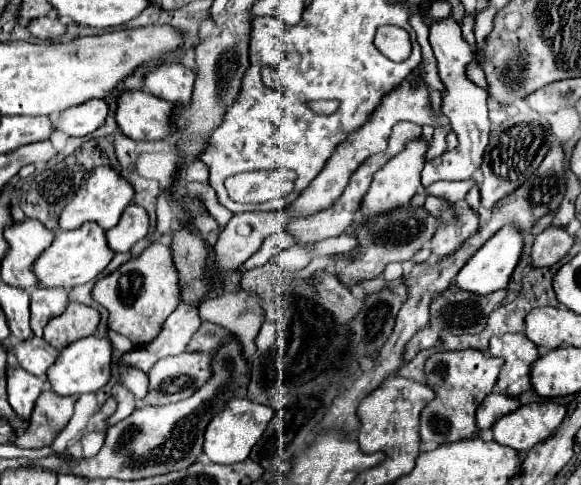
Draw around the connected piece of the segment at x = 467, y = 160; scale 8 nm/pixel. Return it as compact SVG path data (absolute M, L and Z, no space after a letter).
M445 18L443 22L433 22L433 26L429 28L429 42L431 42L431 48L437 58L439 78L445 86L445 90L441 92L441 96L443 96L441 112L449 118L451 130L459 138L459 146L451 152L443 152L439 158L425 164L425 168L421 172L421 184L424 188L439 180L471 178L473 172L481 166L483 150L489 142L489 128L491 128L491 122L487 118L487 98L489 98L487 90L477 86L475 82L471 82L467 76L467 66L473 60L473 50L463 40L459 24L451 18Z

